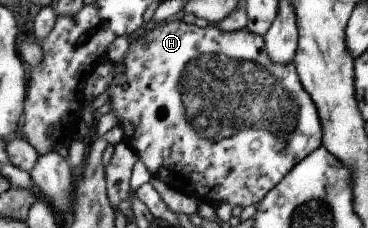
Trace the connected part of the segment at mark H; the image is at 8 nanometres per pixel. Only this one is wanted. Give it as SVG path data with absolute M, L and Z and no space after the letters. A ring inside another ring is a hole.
M180 16L165 20L161 23L152 23L151 30L140 31L130 39L130 45L126 56L121 63L114 64L113 80L106 92L109 94L110 112L118 118L118 124L124 132L124 141L127 146L137 152L138 158L145 164L147 170L157 180L167 186L178 190L187 196L193 196L197 202L208 202L215 205L218 202L227 202L232 207L244 209L250 204L257 204L263 197L277 186L284 176L292 170L296 163L309 156L315 149L322 146L322 124L316 104L311 100L308 92L305 92L298 77L293 62L289 64L274 63L264 47L264 38L261 35L249 32L246 28L226 33L217 25L207 25L204 28L197 27L195 23L186 24Z

